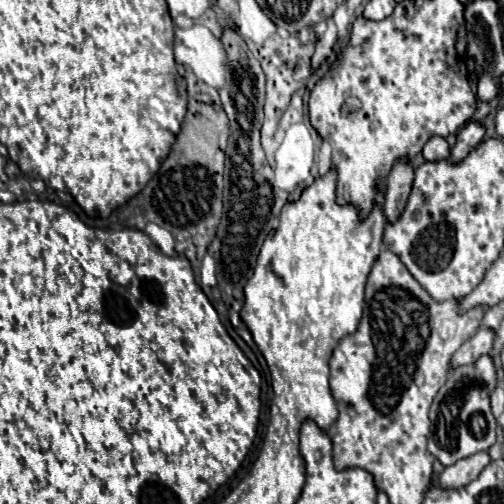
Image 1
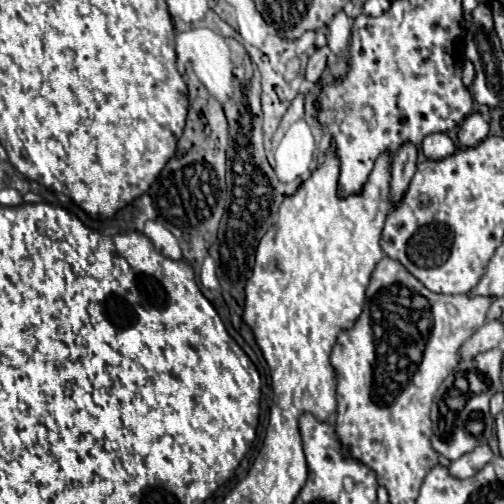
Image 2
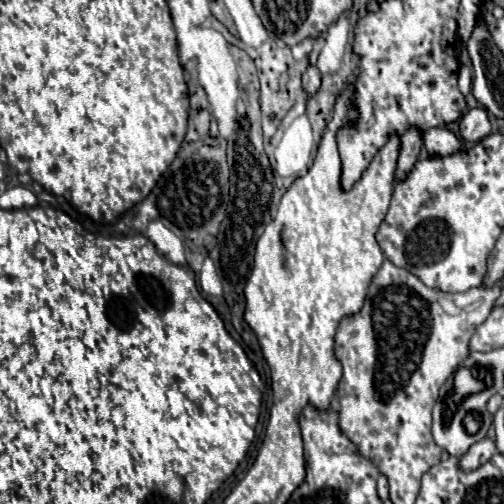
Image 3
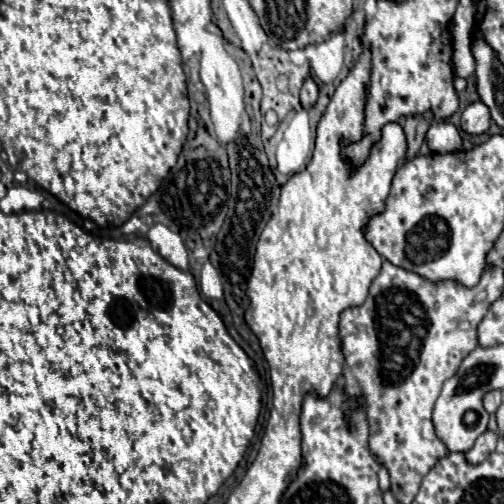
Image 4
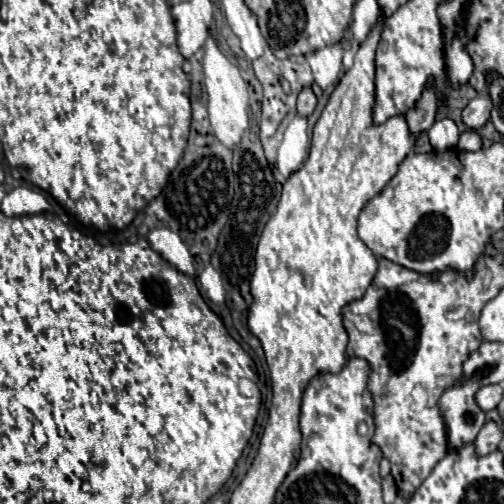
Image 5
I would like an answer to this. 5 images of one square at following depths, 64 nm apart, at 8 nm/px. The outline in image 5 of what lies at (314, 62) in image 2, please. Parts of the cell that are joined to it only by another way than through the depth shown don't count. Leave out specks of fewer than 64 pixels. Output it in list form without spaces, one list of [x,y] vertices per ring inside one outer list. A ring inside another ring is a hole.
[[[304,88],[300,94],[298,94],[298,112],[302,116],[310,116],[316,108],[316,94],[312,92],[312,88]]]

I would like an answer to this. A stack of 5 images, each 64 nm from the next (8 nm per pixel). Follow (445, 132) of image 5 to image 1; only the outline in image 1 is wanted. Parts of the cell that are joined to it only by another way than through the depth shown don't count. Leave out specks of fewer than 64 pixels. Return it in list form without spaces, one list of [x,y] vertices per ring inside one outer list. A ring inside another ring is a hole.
[[[436,136],[436,138],[430,138],[430,140],[426,142],[422,154],[424,154],[424,158],[430,160],[430,162],[444,160],[444,158],[448,158],[448,154],[450,154],[450,146],[448,146],[448,142],[446,142],[444,138]]]

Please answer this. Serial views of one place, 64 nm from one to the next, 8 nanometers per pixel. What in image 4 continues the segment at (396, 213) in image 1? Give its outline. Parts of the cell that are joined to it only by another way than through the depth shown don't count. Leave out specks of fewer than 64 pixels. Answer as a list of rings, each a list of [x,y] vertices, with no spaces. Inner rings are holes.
[[[430,114],[416,116],[416,118],[414,116],[412,118],[406,118],[406,122],[404,122],[404,134],[406,134],[406,142],[408,142],[408,152],[406,152],[406,158],[408,160],[418,154],[418,150],[420,150],[420,146],[424,142],[426,130],[432,124],[430,118],[432,118]]]

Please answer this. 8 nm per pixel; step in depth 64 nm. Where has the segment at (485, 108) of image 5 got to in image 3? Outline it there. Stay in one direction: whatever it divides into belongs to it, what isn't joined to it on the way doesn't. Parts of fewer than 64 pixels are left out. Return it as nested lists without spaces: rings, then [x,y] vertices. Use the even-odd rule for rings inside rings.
[[[472,108],[460,118],[460,138],[464,142],[480,142],[490,134],[490,120],[484,108]]]

